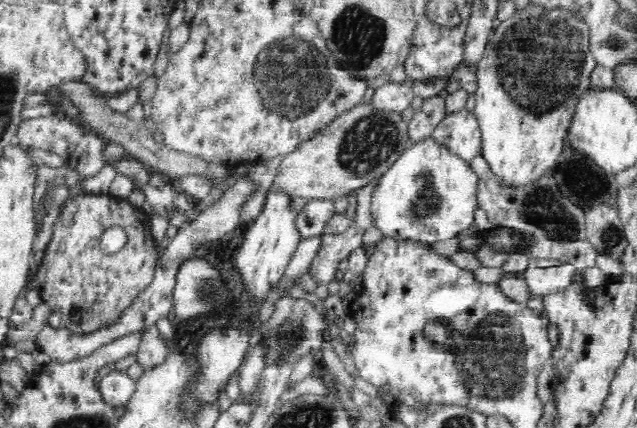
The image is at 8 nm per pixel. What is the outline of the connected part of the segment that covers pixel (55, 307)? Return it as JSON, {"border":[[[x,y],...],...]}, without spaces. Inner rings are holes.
{"border":[[[84,193],[67,200],[62,206],[53,228],[53,237],[38,266],[33,287],[37,288],[42,300],[52,313],[61,315],[62,326],[75,334],[89,334],[113,326],[136,302],[137,296],[153,282],[155,270],[159,266],[157,243],[151,235],[151,223],[141,209],[132,208],[126,199],[111,195],[91,195]],[[112,226],[121,226],[127,233],[127,244],[117,254],[105,254],[99,246],[103,232]]]}

